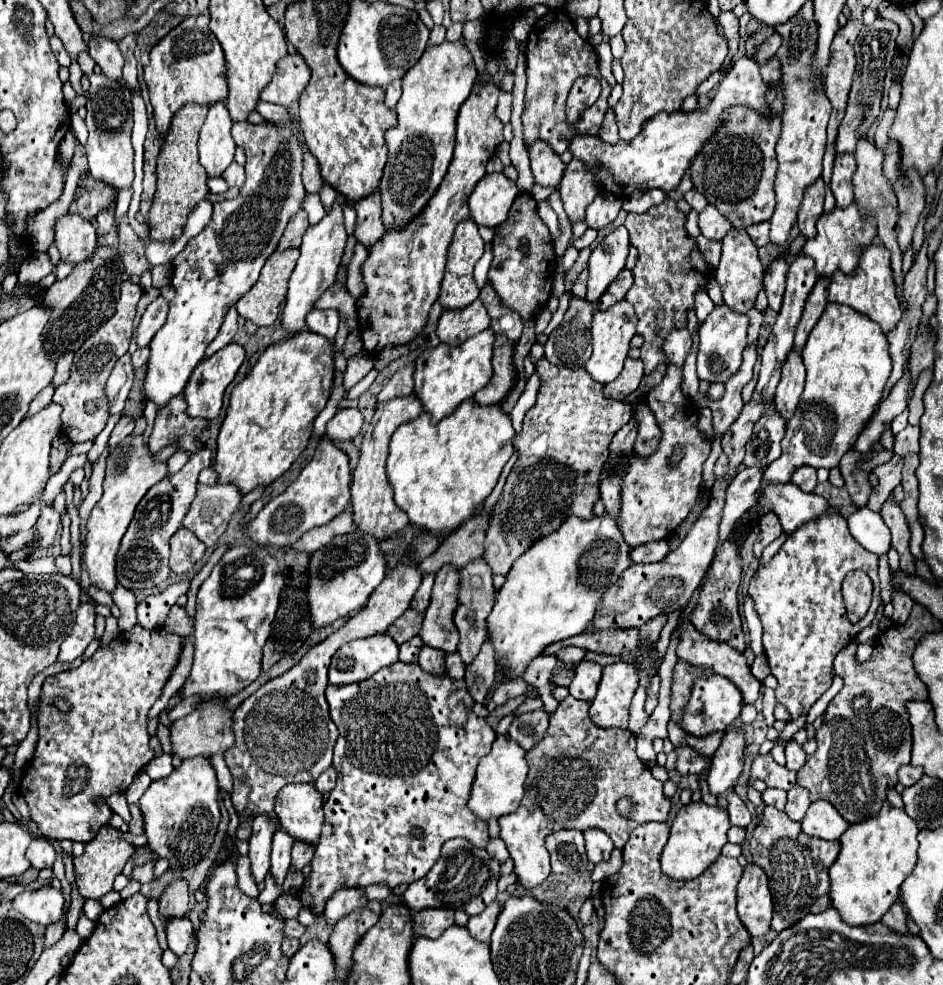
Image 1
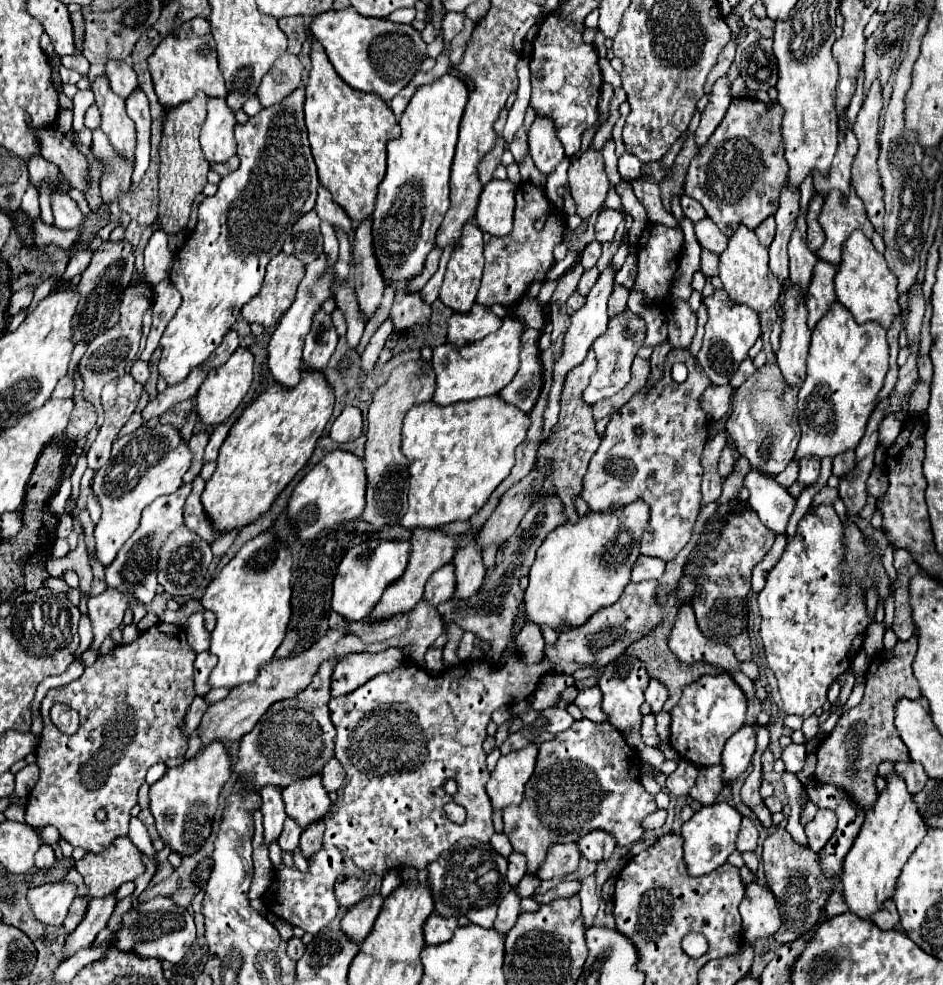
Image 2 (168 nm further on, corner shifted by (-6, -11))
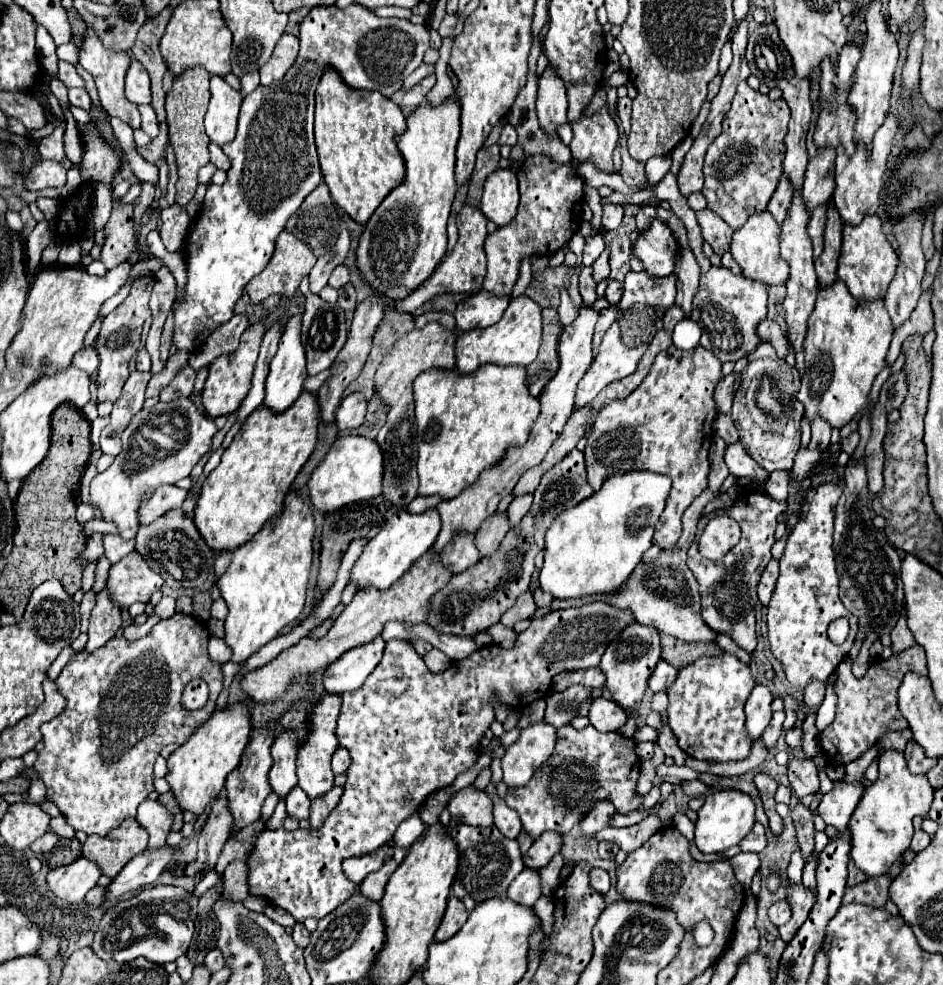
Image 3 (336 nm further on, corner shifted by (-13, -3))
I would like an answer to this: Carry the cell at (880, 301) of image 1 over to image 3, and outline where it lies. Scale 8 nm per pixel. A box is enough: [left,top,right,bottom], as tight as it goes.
[838,215,898,303]

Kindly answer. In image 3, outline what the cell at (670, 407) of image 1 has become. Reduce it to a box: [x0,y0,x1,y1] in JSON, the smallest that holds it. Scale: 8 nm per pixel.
[586,345,722,549]

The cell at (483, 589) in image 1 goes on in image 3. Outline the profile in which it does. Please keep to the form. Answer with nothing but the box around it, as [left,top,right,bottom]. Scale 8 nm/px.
[506,495,532,527]

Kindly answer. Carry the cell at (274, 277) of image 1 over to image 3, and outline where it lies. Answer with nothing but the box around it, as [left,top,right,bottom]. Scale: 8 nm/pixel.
[246,231,316,305]

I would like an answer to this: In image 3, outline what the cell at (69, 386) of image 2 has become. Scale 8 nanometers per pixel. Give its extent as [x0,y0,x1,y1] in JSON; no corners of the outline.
[72,349,98,375]

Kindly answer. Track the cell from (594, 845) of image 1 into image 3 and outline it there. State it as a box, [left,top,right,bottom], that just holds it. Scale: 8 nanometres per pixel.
[580,801,616,837]

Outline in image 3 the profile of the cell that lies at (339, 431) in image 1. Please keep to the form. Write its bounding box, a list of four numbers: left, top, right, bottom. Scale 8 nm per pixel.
[336,393,366,429]

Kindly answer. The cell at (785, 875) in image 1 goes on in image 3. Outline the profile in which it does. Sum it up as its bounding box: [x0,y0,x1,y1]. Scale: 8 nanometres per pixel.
[778,881,816,941]

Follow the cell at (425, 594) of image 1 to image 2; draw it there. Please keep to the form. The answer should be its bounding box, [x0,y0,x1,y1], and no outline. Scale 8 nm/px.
[423,563,457,607]

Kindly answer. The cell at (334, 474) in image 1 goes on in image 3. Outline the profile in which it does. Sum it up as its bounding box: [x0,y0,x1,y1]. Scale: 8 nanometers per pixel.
[308,435,382,515]

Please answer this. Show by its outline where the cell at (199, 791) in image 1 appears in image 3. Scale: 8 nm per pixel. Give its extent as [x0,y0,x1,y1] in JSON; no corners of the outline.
[164,705,250,817]

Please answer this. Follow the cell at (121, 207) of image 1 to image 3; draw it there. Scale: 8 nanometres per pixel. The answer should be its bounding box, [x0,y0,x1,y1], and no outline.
[138,105,158,139]

